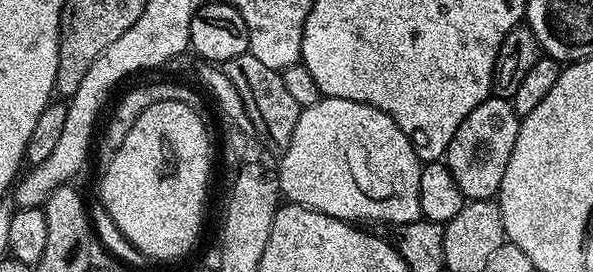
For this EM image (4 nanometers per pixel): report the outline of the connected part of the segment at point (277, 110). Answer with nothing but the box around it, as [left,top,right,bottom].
[224,51,300,155]

